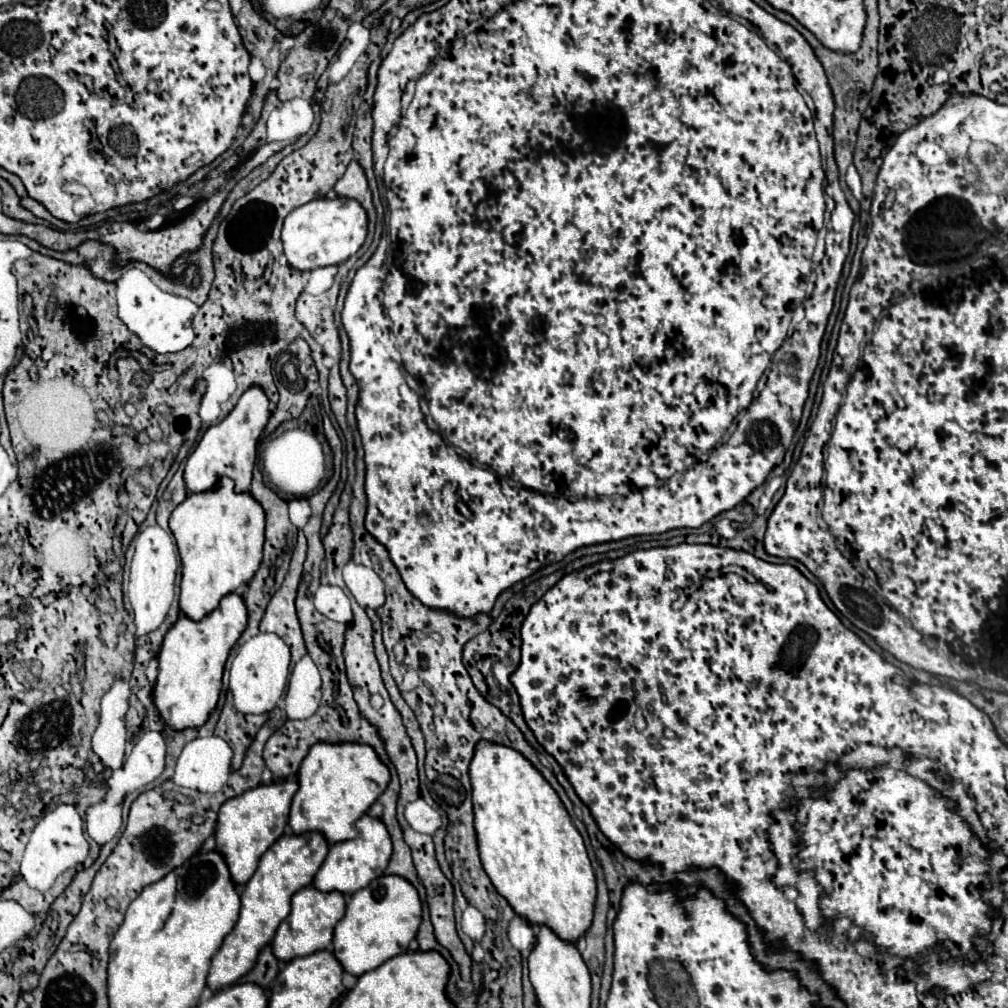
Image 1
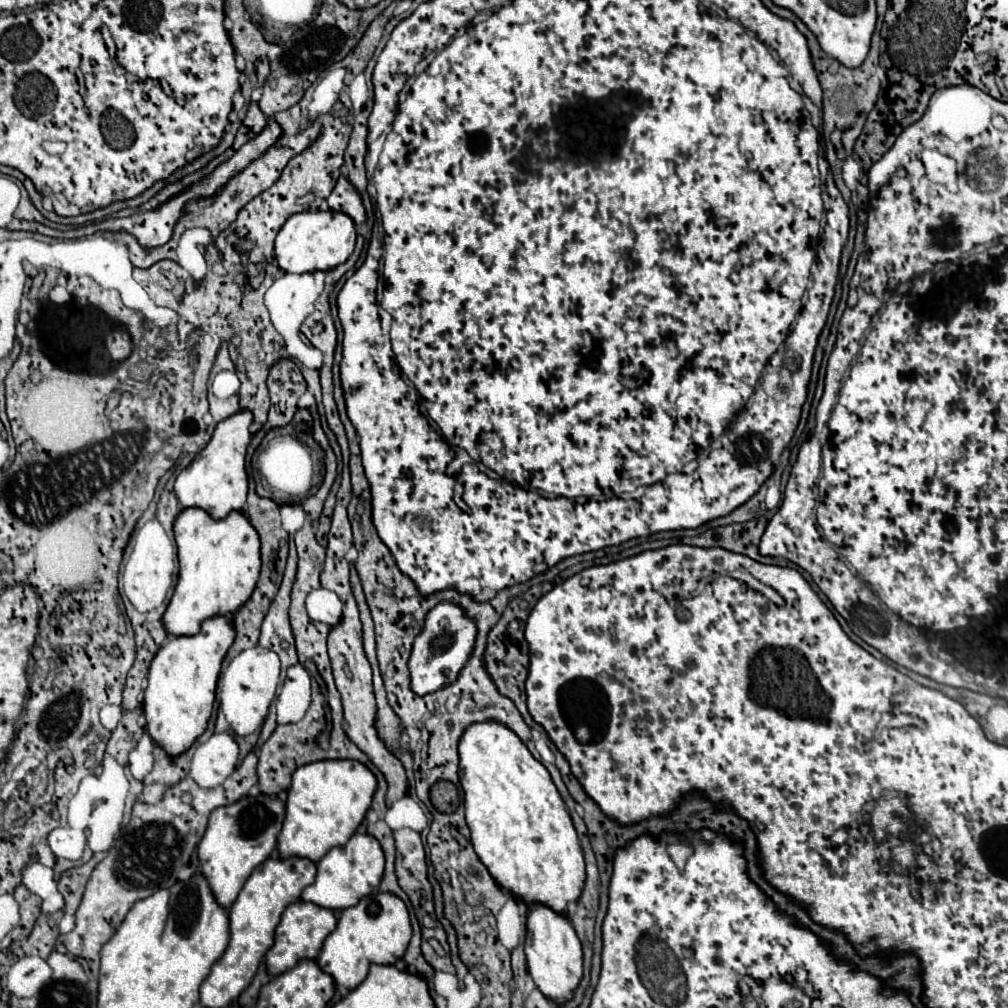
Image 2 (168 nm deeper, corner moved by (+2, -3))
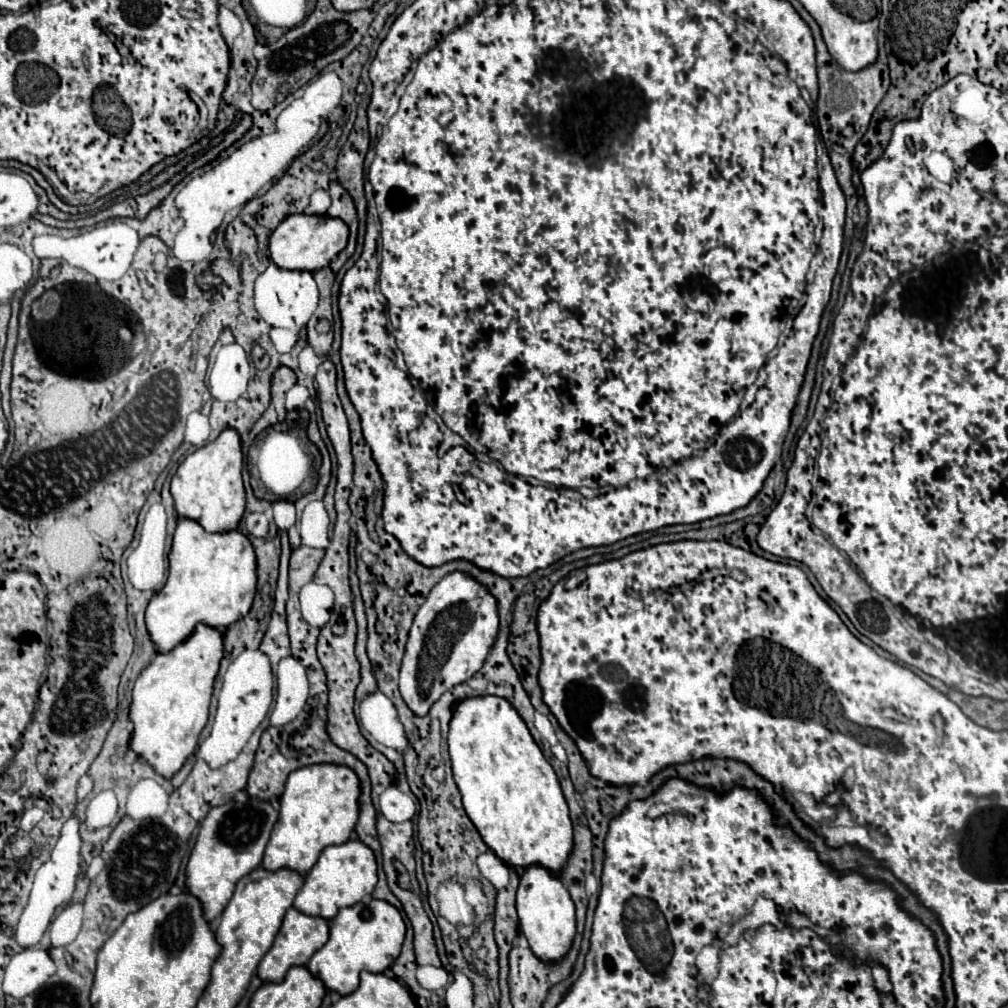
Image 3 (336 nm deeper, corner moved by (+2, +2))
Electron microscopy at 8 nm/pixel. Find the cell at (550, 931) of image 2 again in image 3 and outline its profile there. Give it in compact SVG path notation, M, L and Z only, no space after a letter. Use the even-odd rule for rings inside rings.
M530 866L520 872L520 886L516 896L516 910L520 918L520 930L526 936L530 950L542 962L562 962L570 952L570 946L576 936L576 914L574 902L570 900L568 890L562 886L560 878L550 874L542 866Z

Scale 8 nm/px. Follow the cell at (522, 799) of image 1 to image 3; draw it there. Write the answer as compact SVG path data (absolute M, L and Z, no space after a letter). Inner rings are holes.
M496 696L462 700L456 706L450 722L448 746L454 780L460 788L464 810L480 832L484 844L508 866L526 868L538 862L538 866L546 866L546 870L554 870L554 874L560 874L562 866L566 866L566 858L570 858L570 846L574 846L568 804L564 800L554 768L544 758L524 720L510 706L510 702Z

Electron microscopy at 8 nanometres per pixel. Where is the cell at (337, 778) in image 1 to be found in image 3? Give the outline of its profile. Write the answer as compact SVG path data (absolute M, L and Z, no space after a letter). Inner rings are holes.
M314 764L294 770L280 798L280 816L266 846L262 866L266 870L290 868L308 874L326 846L342 844L350 838L358 820L360 792L358 776L348 766Z

